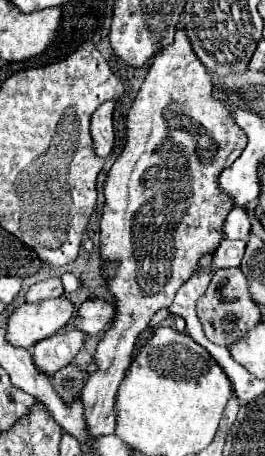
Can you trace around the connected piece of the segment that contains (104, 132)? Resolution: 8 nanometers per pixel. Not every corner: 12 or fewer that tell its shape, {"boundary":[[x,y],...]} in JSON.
{"boundary":[[116,99],[102,103],[92,115],[92,139],[100,157],[114,147]]}

